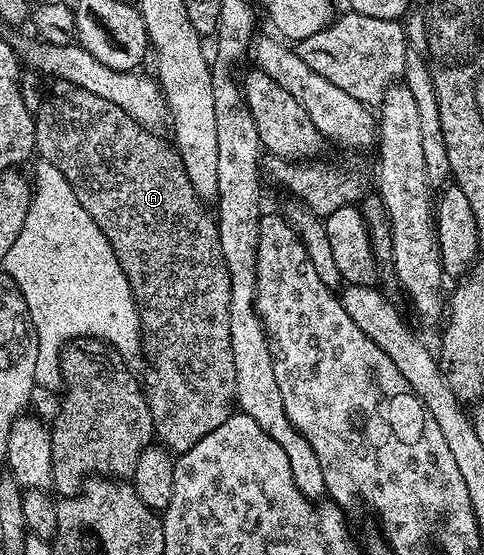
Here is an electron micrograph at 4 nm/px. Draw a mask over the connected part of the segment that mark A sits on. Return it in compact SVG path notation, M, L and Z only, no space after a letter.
M77 84L55 85L57 88L52 93L45 95L40 101L39 108L35 109L36 121L36 152L41 161L58 166L62 170L62 178L70 182L78 202L82 202L82 210L94 218L98 230L106 234L106 238L126 278L132 287L132 293L136 299L136 309L140 315L140 330L142 333L142 348L148 352L148 360L152 363L152 372L156 375L156 389L147 393L148 409L152 415L152 426L159 443L163 447L179 454L190 450L210 430L218 430L222 422L226 422L228 416L233 415L234 401L236 398L236 367L234 366L234 350L232 349L232 335L230 334L230 270L226 266L226 258L222 258L222 246L218 242L218 230L215 219L210 215L205 205L194 194L194 186L190 186L190 178L180 161L180 154L167 139L159 140L155 131L144 128L122 106L114 106L114 102L106 102L106 98L98 98L98 94L90 94L90 90L82 90Z

